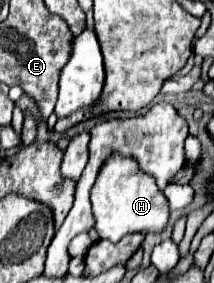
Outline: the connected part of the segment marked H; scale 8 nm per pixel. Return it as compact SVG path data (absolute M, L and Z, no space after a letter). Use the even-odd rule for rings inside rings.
M113 154L103 164L99 178L91 190L95 228L99 238L119 242L125 234L161 234L169 222L169 206L165 194L157 188L155 178L143 172L133 158Z

